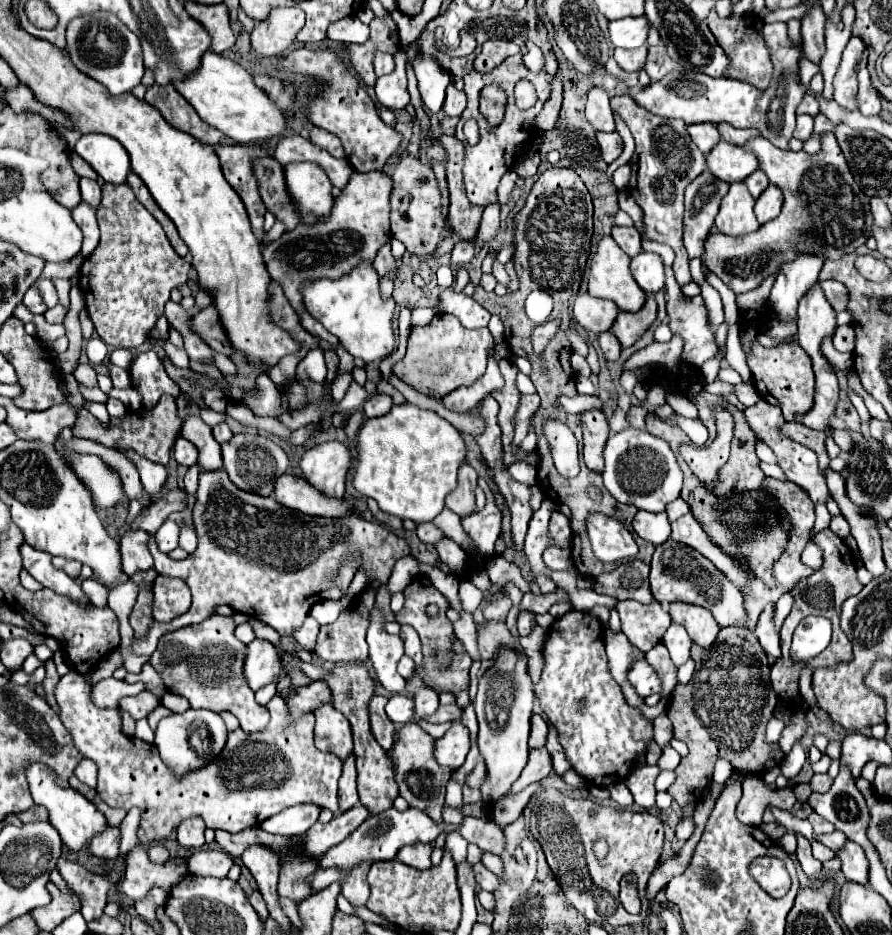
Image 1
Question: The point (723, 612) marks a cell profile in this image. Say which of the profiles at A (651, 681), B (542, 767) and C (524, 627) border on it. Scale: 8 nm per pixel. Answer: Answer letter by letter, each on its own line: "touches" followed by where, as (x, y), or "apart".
A: apart
B: apart
C: apart

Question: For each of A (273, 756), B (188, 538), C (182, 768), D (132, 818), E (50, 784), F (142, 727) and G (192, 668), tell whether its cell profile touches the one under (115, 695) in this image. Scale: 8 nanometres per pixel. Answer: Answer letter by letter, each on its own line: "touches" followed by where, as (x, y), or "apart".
A: touches (98, 705)
B: apart
C: apart
D: apart
E: apart
F: apart
G: apart

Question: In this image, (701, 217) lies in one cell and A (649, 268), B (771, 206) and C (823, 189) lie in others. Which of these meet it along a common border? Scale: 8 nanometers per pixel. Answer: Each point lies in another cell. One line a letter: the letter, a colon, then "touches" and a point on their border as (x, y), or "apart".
A: apart
B: apart
C: touches (704, 246)

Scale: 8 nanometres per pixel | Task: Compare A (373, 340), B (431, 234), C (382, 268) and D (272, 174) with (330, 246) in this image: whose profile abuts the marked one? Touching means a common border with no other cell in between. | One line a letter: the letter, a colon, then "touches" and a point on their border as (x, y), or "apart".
A: touches (329, 277)
B: touches (390, 205)
C: touches (379, 248)
D: touches (293, 228)

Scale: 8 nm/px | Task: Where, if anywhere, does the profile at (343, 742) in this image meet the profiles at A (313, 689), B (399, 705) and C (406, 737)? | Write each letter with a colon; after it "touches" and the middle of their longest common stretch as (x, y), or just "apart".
A: touches (321, 704)
B: apart
C: apart

